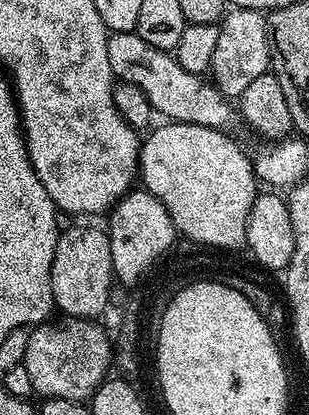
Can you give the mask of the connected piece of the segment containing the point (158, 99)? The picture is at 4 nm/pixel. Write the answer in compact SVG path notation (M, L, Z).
M120 31L107 38L108 61L115 76L121 82L131 83L144 89L144 97L154 106L159 116L176 123L191 123L205 127L225 128L230 119L232 103L215 87L209 78L184 69L169 51L156 49L148 45L134 31Z

